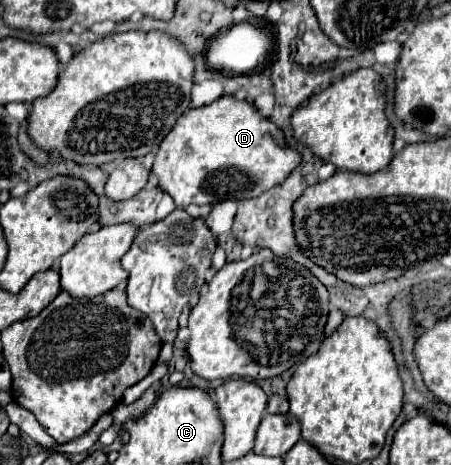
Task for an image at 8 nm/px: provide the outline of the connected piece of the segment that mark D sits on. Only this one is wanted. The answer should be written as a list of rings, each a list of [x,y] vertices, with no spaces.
[[[223,95],[211,105],[189,109],[189,113],[183,113],[177,119],[177,125],[173,125],[173,129],[165,135],[165,141],[161,141],[159,145],[155,163],[151,167],[151,175],[157,177],[159,189],[171,195],[177,207],[187,207],[191,203],[195,205],[217,203],[219,195],[221,201],[225,199],[241,201],[257,197],[263,191],[271,189],[273,185],[281,183],[297,165],[299,165],[299,155],[293,149],[285,147],[283,133],[271,121],[261,117],[249,101],[239,101]]]

